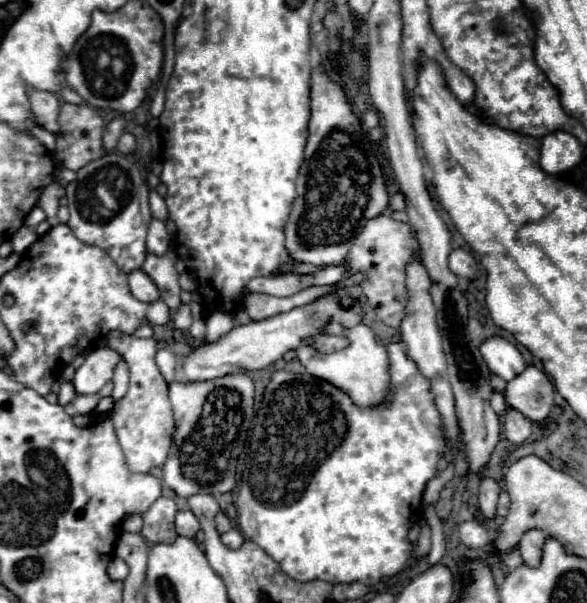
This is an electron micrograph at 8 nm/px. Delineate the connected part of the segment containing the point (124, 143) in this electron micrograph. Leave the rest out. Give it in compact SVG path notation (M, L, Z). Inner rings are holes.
M124 132L124 134L120 136L120 140L118 140L118 152L122 152L122 154L130 154L130 152L134 152L134 148L136 148L136 140L134 140L134 136L128 134L128 132Z

